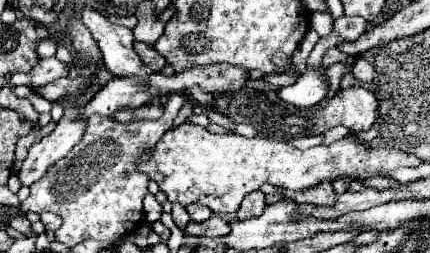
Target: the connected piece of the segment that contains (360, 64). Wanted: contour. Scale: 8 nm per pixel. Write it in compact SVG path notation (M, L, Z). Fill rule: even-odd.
M357 58L351 72L357 80L373 80L373 66L365 58Z

